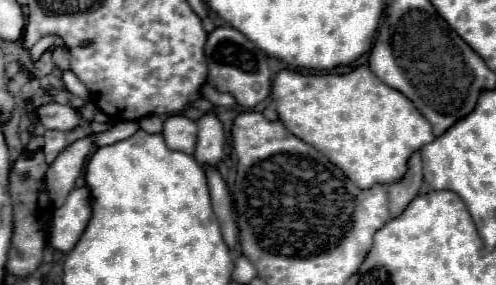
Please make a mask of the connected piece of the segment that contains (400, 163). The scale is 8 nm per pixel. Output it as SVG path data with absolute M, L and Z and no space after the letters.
M358 66L348 74L298 74L282 70L276 74L272 84L272 100L276 104L280 122L300 140L318 148L334 166L338 166L350 182L366 190L374 184L394 184L404 178L410 156L424 144L434 140L432 126L426 118L394 88L382 84L370 70L370 66Z

